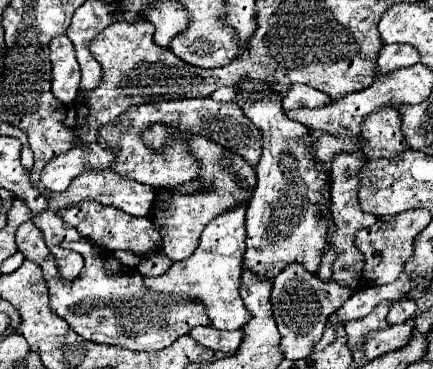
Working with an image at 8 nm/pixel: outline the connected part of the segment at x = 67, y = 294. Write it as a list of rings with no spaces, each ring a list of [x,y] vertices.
[[[23,223],[17,229],[17,247],[25,259],[37,263],[43,269],[51,311],[67,321],[67,325],[83,339],[103,345],[119,345],[135,351],[159,351],[171,345],[181,335],[187,335],[195,325],[209,325],[211,321],[203,313],[201,303],[175,303],[175,299],[163,299],[143,287],[141,275],[133,267],[123,267],[115,255],[107,249],[99,249],[89,241],[61,243],[63,249],[71,249],[83,255],[85,267],[73,283],[63,283],[55,273],[55,259],[51,257],[41,231],[31,223]]]

